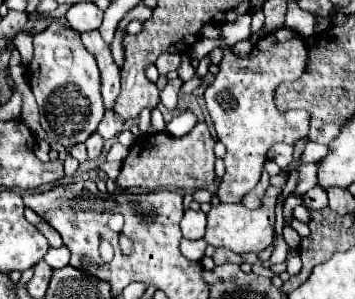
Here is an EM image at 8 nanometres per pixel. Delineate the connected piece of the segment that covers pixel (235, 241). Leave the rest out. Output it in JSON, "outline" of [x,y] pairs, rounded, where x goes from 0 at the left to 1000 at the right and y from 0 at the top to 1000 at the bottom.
{"outline":[[[758,622],[741,656],[741,682],[718,702],[690,696],[685,682],[617,682],[600,689],[583,709],[583,776],[577,776],[577,803],[594,823],[628,823],[645,829],[662,849],[690,849],[690,843],[718,843],[730,849],[735,836],[746,836],[752,823],[763,823],[772,803],[772,749],[775,749],[775,682],[792,645],[792,632]]]}

